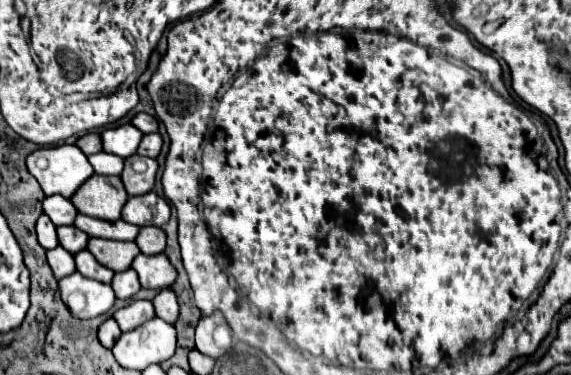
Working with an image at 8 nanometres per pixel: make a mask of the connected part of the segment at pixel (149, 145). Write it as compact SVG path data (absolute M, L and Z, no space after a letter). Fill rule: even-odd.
M150 133L150 135L144 135L144 139L138 147L138 155L158 157L160 149L162 149L162 135L160 133Z

